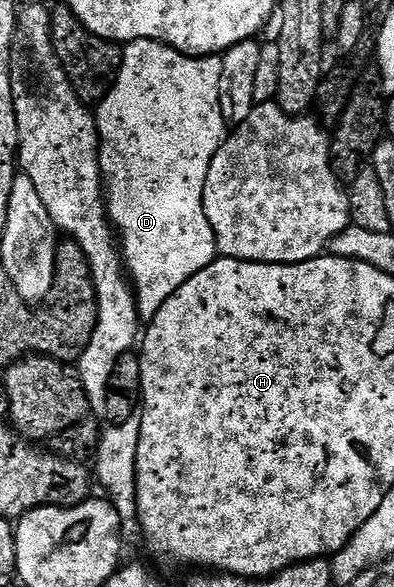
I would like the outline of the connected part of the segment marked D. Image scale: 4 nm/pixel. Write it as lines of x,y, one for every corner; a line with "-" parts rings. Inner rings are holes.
139,39
136,43
126,44
122,48
123,62
119,65
119,73
115,76
115,82
107,96
98,104
95,115
95,127
99,131
99,173
105,184
105,208
112,228
117,232
117,242
121,248
121,262
129,276
129,282
135,293
135,304
139,307
140,320
150,321
157,317
161,305
189,281
201,269
205,269
217,258
215,250
215,234
213,225
205,217
203,208
203,194
205,193
205,177
209,177
209,165
217,153
217,149
223,143
229,131
229,124
223,119
219,108
219,86
221,85
222,58
218,55
205,55
196,57
182,55
172,47
166,47
163,43
154,43
148,39

